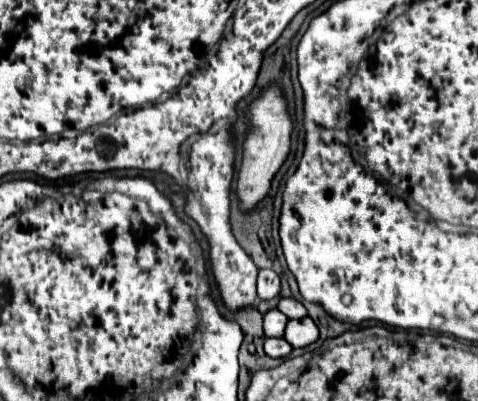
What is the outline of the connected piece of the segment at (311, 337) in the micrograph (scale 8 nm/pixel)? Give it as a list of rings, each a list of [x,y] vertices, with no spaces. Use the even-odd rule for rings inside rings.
[[[305,316],[301,320],[289,320],[287,322],[287,330],[285,330],[285,340],[289,340],[289,344],[293,348],[303,348],[313,344],[319,338],[319,328],[315,326],[315,322]]]

